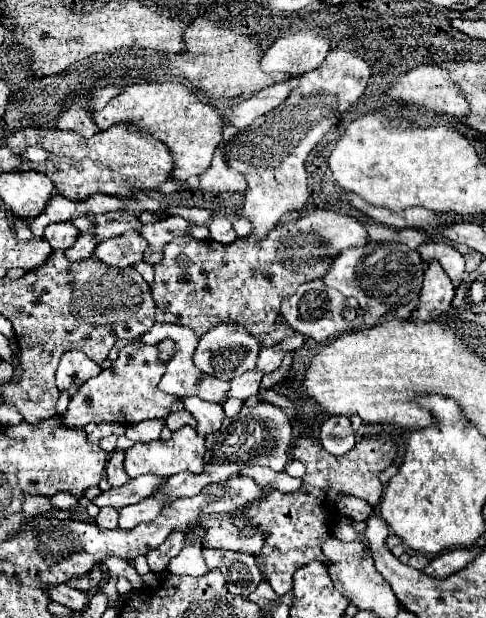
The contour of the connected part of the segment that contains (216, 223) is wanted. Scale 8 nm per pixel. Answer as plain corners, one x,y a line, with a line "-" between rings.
215,215
215,217
209,221
207,227
209,227
211,239
217,241
217,243
229,245
229,243
233,243
233,241
237,239
237,233
235,233
235,229
233,229
233,225
231,225
231,221
229,221
227,217

